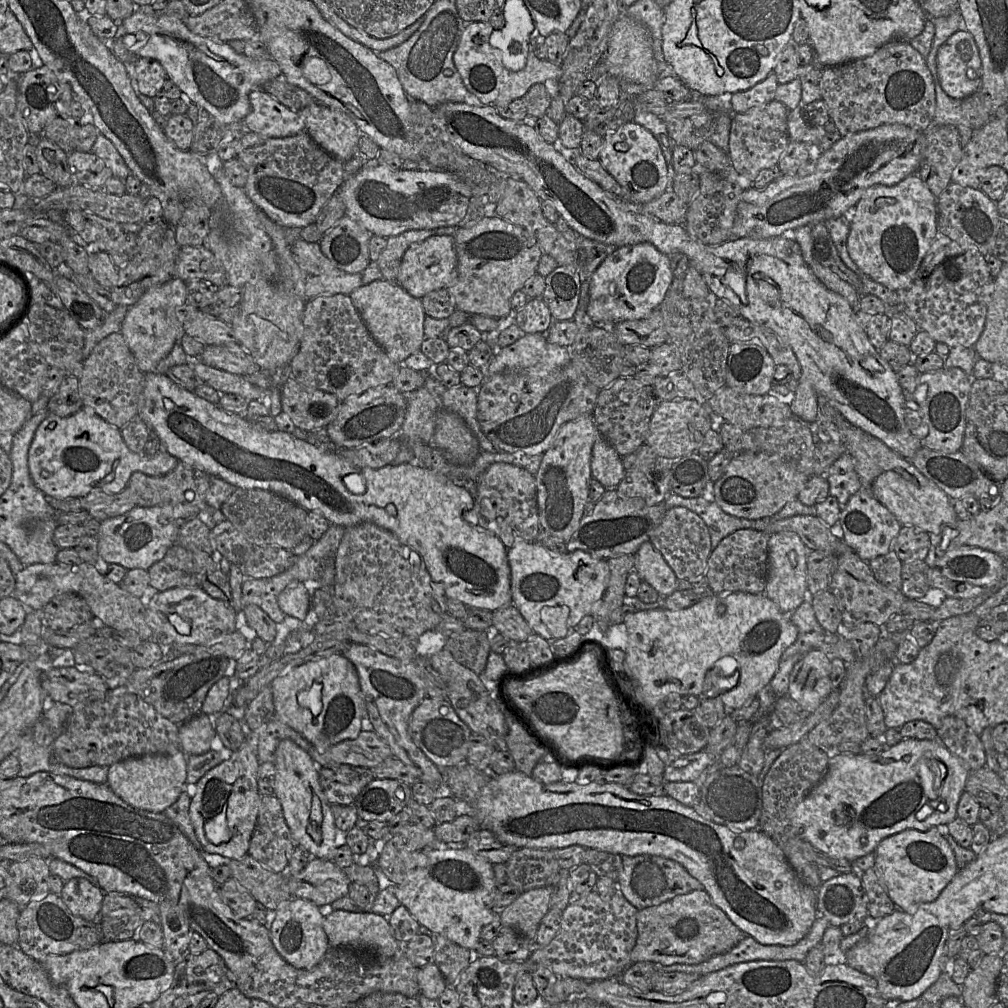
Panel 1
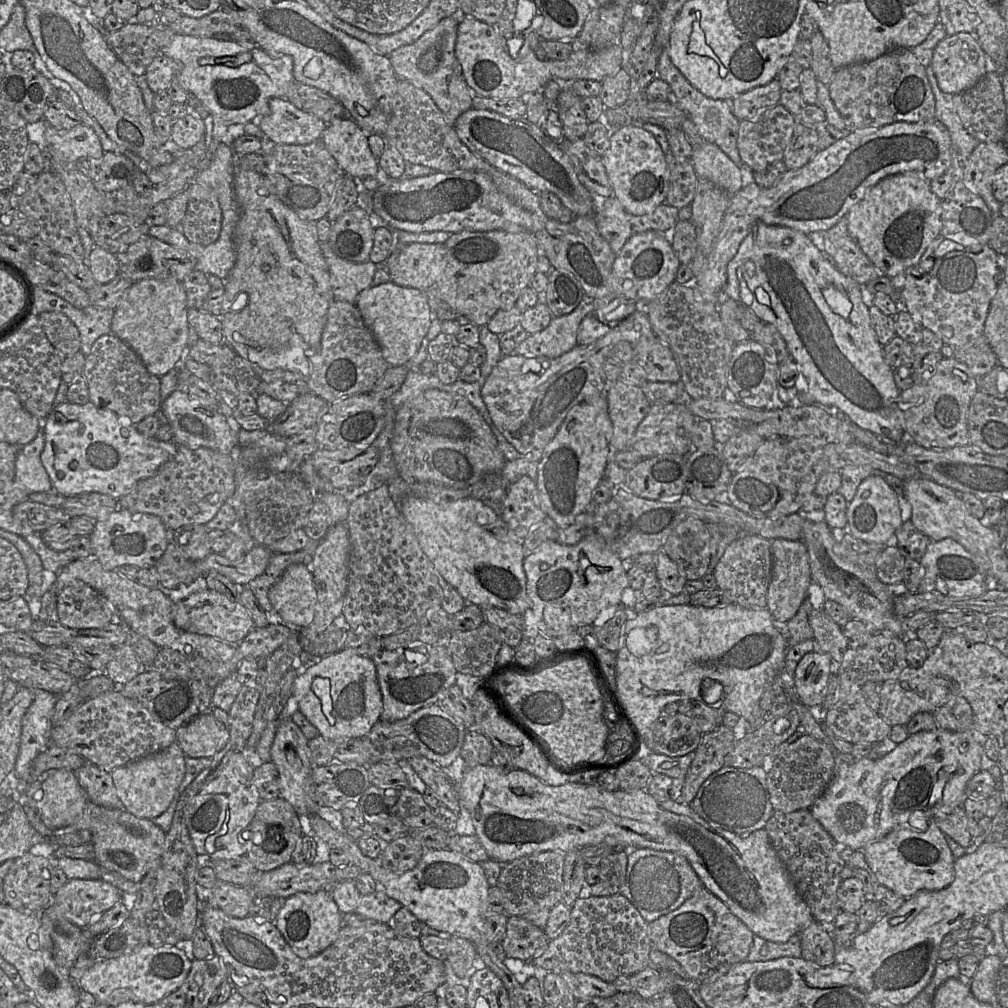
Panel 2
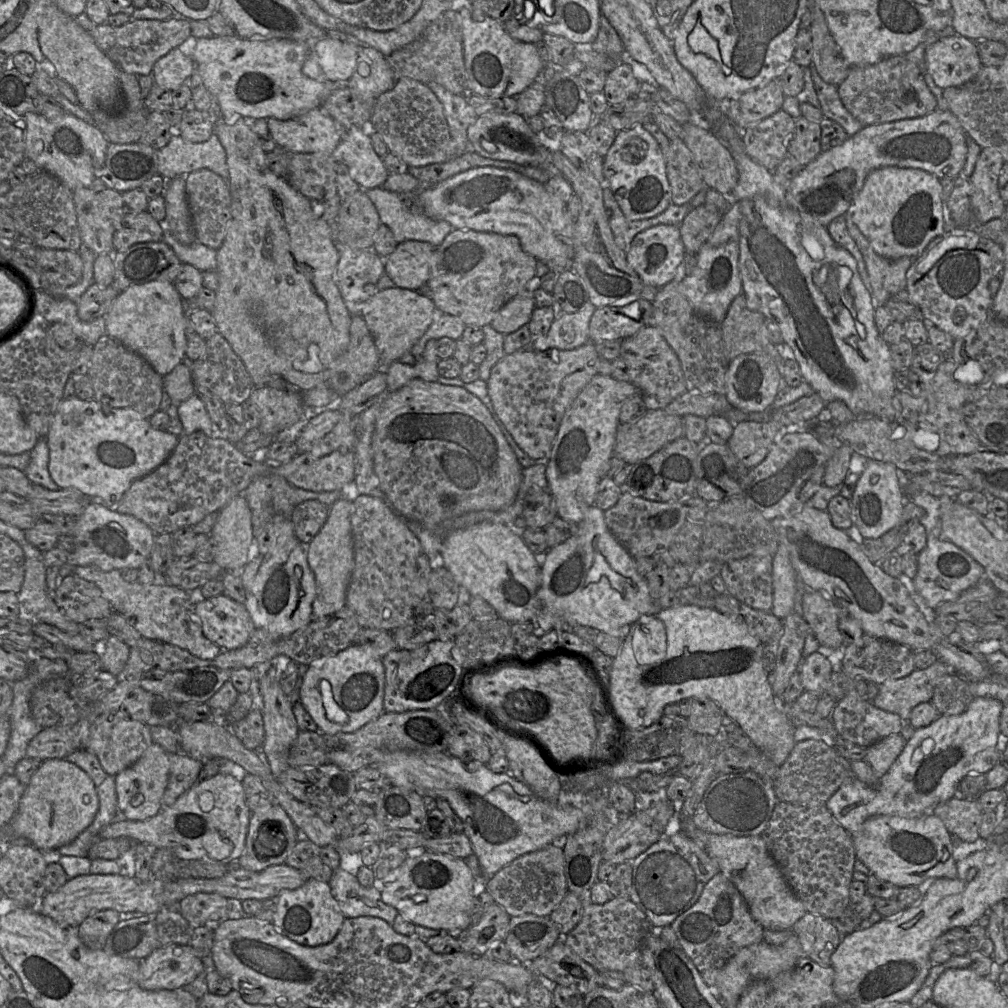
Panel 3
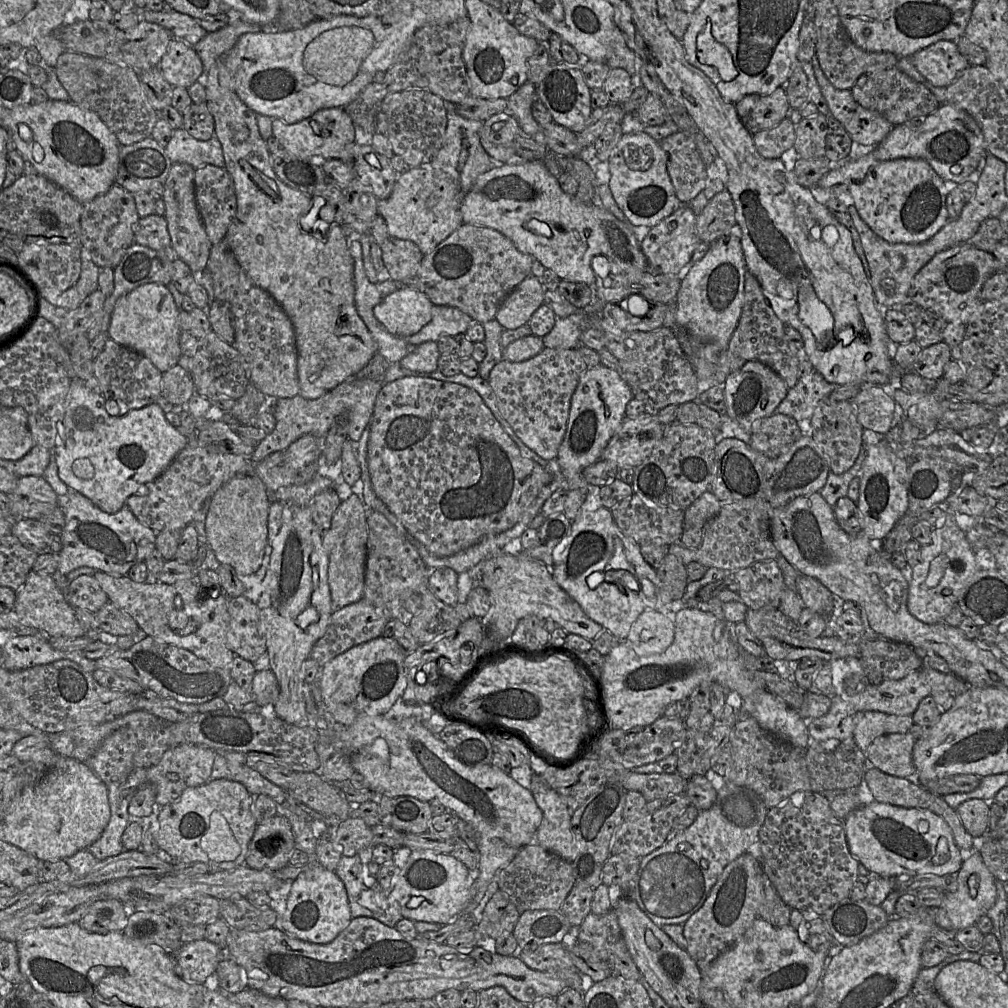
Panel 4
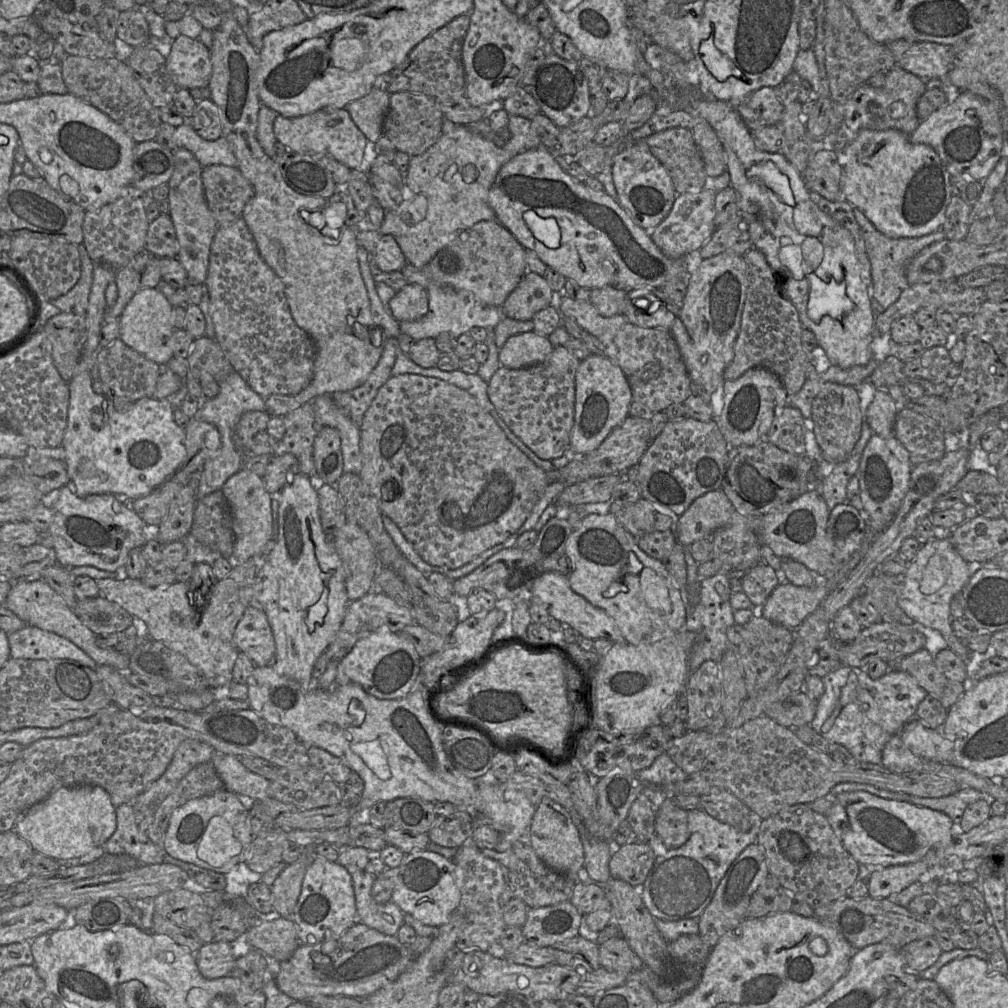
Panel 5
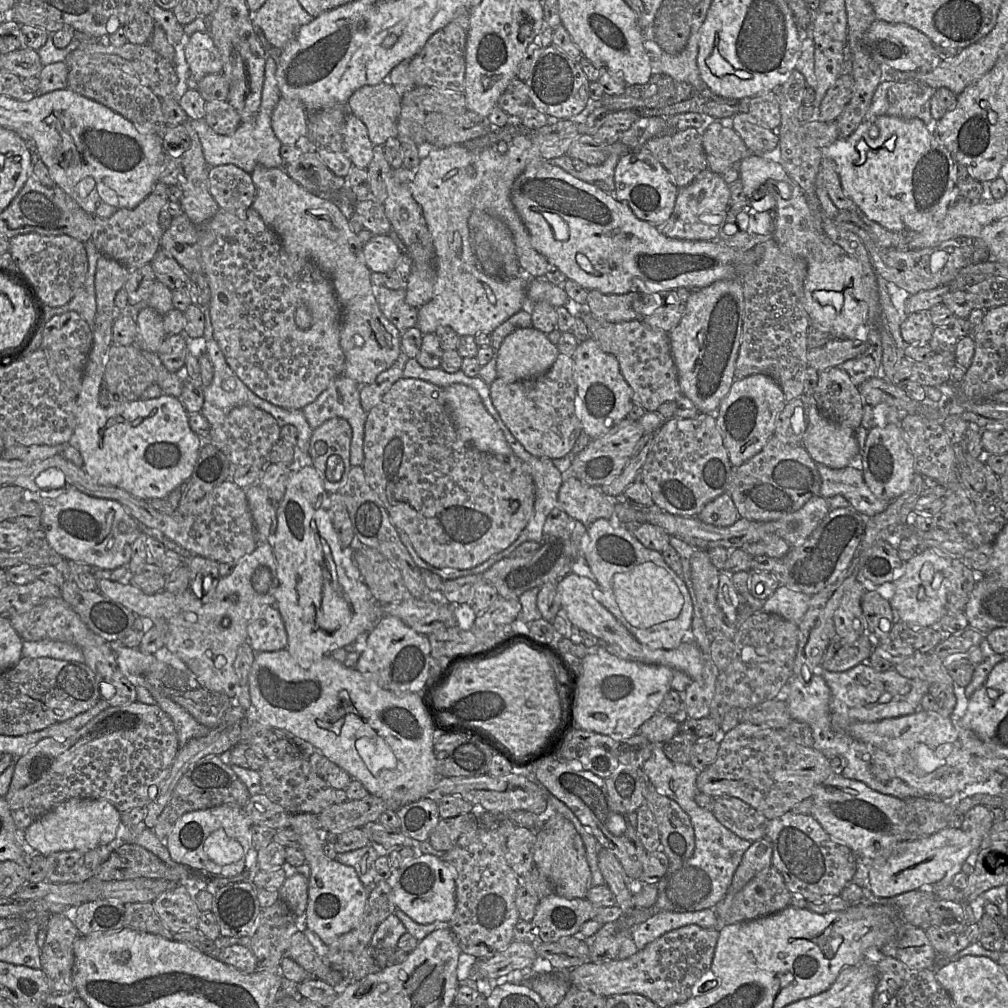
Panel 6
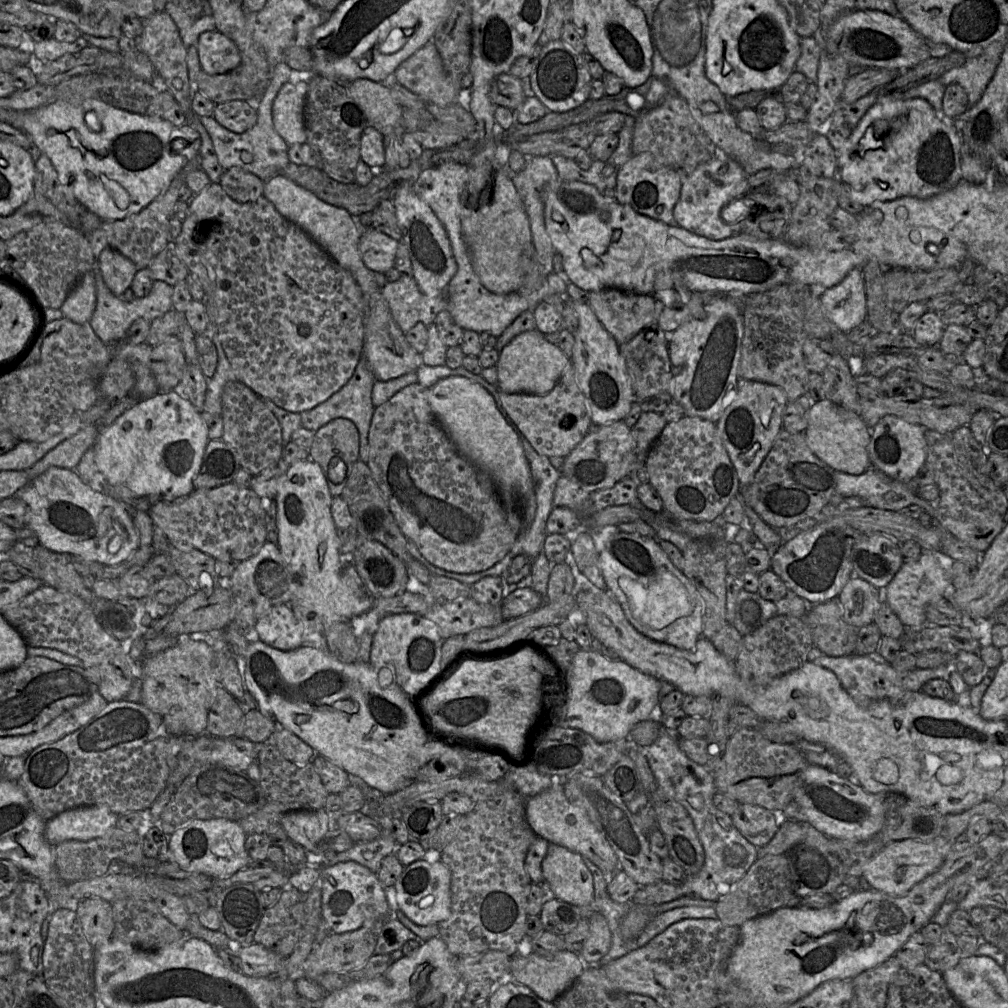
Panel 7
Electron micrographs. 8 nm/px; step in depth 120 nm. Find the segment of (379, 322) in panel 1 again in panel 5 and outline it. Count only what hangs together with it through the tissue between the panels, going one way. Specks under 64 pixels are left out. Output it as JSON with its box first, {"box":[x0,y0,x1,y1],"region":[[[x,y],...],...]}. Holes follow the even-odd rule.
{"box":[390,283,429,321],"region":[[[408,283],[390,300],[392,316],[398,321],[415,321],[429,310],[428,293],[418,284]]]}

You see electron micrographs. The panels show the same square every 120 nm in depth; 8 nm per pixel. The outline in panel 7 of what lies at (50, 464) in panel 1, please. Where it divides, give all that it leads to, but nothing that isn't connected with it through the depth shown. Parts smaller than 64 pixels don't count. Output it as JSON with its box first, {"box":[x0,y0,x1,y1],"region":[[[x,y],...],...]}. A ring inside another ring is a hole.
{"box":[93,246,208,501],"region":[[[109,246],[100,253],[97,268],[110,292],[117,297],[131,287],[138,270],[130,259]],[[170,390],[143,399],[110,425],[100,427],[93,445],[95,464],[110,485],[122,485],[138,495],[173,501],[194,490],[193,482],[208,441],[200,411]]]}

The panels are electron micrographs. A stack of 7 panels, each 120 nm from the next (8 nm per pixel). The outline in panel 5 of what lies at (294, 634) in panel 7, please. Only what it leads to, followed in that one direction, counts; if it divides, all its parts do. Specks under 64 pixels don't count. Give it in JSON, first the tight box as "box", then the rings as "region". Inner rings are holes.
{"box":[233,605,275,666],"region":[[[258,605],[246,608],[235,628],[233,640],[239,652],[245,653],[255,666],[272,662],[275,641],[267,616]]]}

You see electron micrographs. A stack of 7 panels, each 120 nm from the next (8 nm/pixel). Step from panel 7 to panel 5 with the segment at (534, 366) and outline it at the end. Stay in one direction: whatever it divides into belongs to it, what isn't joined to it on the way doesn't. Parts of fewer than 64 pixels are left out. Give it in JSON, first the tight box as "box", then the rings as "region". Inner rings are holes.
{"box":[499,331,553,368],"region":[[[534,331],[519,333],[508,338],[499,349],[499,361],[507,368],[524,368],[544,361],[553,349],[544,335]]]}

